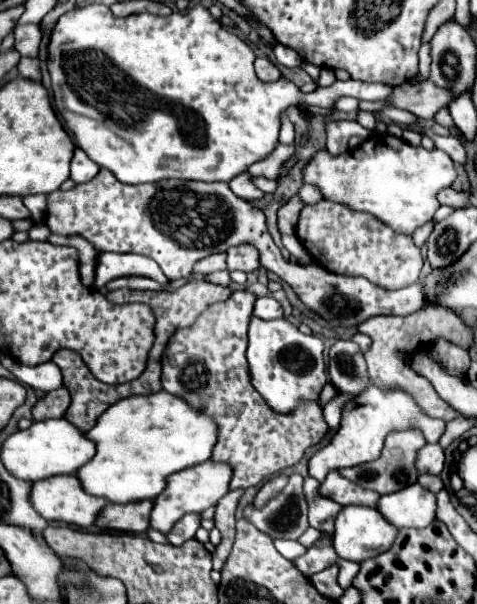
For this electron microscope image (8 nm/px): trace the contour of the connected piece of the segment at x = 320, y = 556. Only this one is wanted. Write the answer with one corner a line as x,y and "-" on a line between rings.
321,533
321,539
319,539
317,543
313,543
311,549
309,549
305,555
301,555
301,557
295,559
295,565
297,565
307,577
311,577
311,575
317,573
317,571
323,571
323,569
329,567
329,565
339,565
339,573
341,573
341,567
349,567
349,569
345,569
347,575
349,575
351,579
355,577
355,563
351,563
351,561
347,561
347,559
341,559
341,557
335,553
333,543
331,543
331,533

